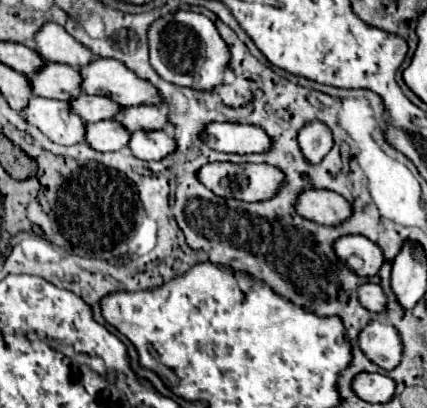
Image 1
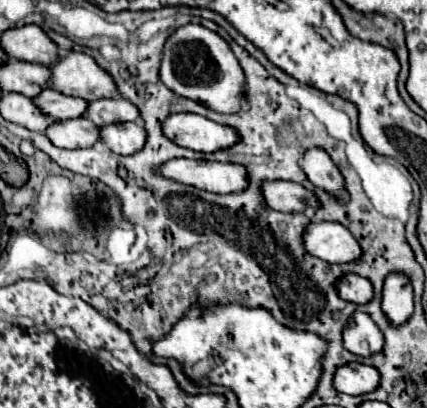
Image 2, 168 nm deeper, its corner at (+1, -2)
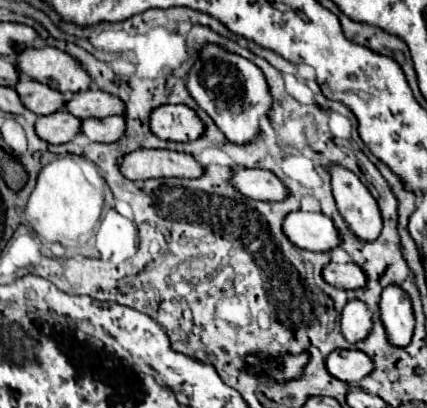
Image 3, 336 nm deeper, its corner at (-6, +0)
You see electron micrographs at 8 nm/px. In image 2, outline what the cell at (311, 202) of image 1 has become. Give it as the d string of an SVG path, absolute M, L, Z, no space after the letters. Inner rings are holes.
M285 180L263 182L261 194L265 204L271 210L279 210L279 212L303 212L307 206L313 208L319 206L315 194L295 182L285 182Z

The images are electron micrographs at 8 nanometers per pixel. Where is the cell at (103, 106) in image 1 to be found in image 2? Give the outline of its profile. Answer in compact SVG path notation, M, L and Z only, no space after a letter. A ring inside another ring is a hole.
M45 88L41 90L41 94L37 94L37 98L33 98L35 106L39 106L39 110L55 120L69 120L69 118L79 118L81 114L85 114L87 102L83 98L73 98L73 96L65 96L53 88Z

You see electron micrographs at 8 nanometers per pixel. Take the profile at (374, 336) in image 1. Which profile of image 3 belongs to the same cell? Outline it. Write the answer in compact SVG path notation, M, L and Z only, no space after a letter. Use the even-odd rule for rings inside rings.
M352 300L342 310L342 334L350 344L358 344L372 332L372 312L360 300Z

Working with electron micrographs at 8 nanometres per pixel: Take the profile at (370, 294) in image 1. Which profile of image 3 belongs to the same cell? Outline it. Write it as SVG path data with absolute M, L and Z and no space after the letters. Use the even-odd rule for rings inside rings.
M330 262L324 268L324 280L328 280L328 284L332 284L340 290L360 290L368 284L364 270L354 262L350 262L350 264Z

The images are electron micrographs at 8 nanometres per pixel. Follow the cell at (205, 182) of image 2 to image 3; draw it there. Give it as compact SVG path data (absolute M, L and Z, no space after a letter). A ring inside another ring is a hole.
M136 150L120 160L120 170L130 180L200 178L204 174L204 166L192 154L172 150Z

